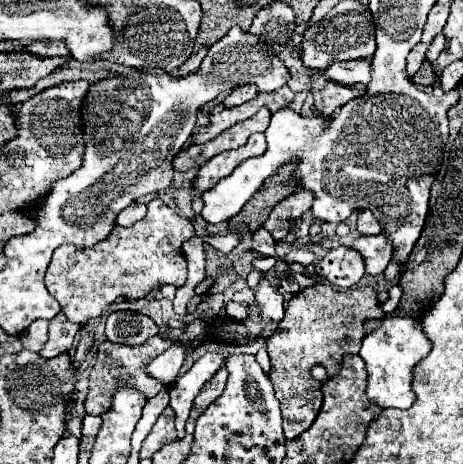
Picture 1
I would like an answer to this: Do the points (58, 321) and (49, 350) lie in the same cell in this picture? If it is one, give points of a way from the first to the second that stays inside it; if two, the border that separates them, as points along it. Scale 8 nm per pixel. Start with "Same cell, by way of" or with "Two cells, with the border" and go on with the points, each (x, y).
Same cell, by way of (55, 336)

